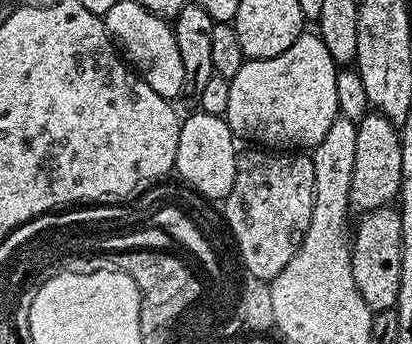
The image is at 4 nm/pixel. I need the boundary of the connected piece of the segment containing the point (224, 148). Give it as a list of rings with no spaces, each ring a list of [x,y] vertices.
[[[200,110],[194,114],[188,119],[186,116],[179,124],[175,171],[197,194],[222,201],[227,198],[229,189],[233,189],[237,173],[237,138],[224,116],[210,115]]]

